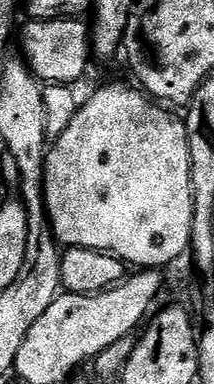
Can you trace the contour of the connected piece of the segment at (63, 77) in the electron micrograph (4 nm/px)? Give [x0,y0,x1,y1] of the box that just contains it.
[22,16,92,86]

